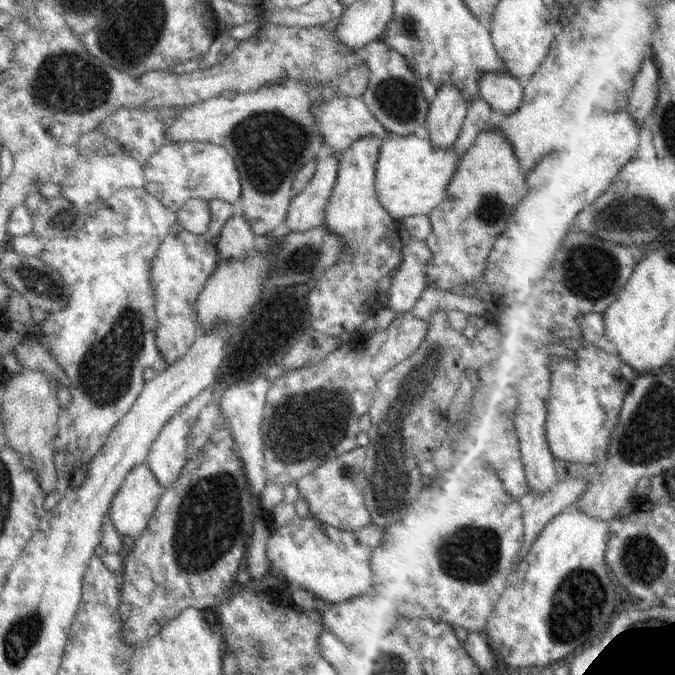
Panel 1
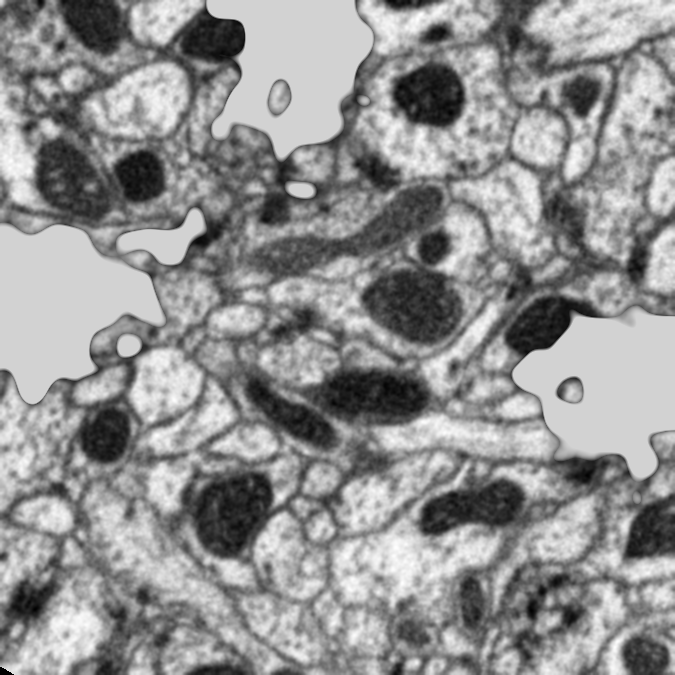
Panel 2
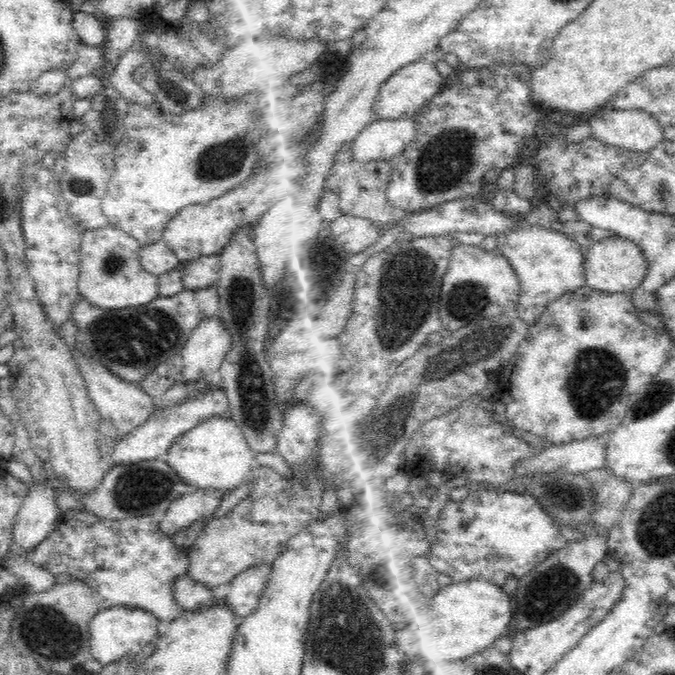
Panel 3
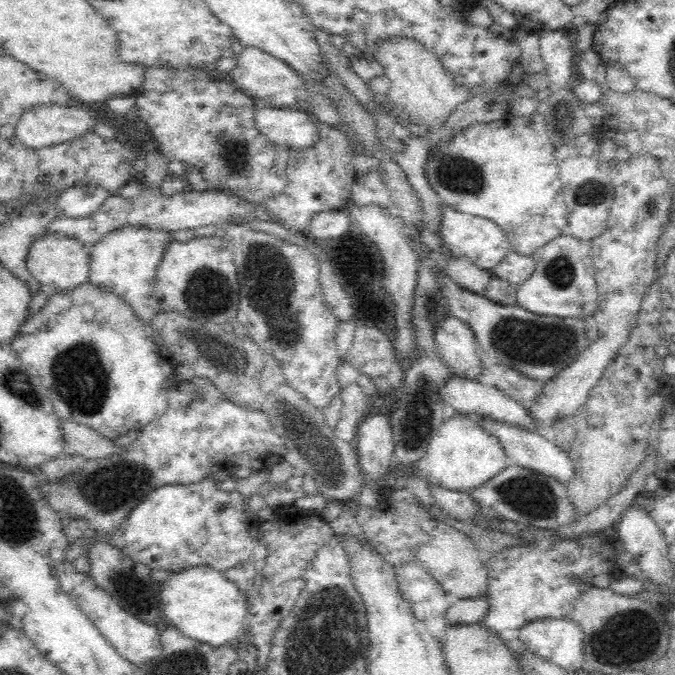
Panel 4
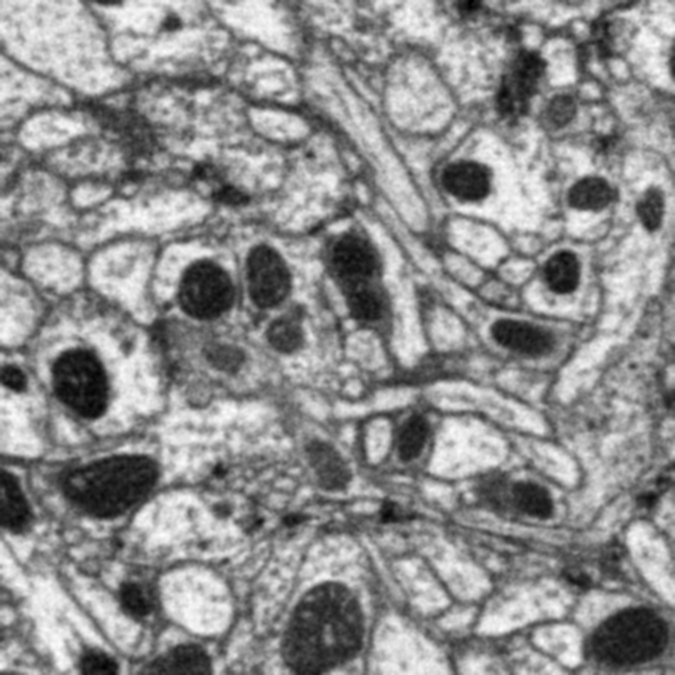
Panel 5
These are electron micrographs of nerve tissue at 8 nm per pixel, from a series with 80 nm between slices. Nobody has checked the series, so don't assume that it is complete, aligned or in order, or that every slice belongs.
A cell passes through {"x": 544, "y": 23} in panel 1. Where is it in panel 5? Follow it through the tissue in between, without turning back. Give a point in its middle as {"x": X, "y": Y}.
{"x": 565, "y": 642}

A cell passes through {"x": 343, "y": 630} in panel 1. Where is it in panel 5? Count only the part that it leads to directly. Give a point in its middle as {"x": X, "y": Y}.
{"x": 54, "y": 267}

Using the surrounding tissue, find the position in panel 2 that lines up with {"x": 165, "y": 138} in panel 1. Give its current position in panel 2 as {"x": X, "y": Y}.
{"x": 279, "y": 598}

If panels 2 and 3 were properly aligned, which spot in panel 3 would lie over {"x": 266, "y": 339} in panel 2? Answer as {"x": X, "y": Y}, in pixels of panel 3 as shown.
{"x": 301, "y": 392}

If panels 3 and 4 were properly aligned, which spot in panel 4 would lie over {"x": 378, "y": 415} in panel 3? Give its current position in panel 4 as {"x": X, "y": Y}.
{"x": 298, "y": 407}

